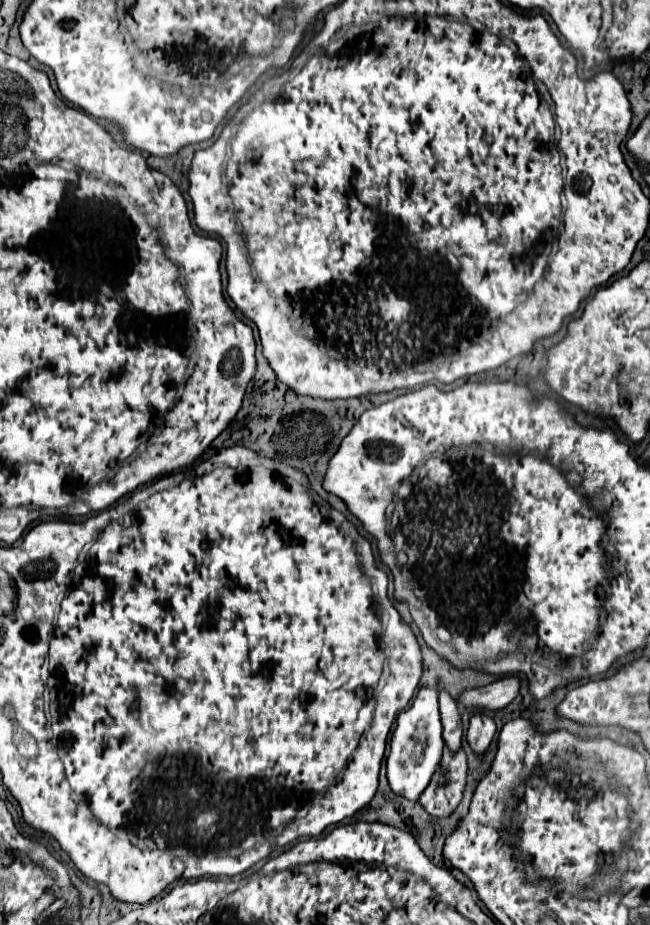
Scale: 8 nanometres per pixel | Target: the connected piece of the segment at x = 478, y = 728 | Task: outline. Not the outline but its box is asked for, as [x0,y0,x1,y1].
[468,710,496,754]

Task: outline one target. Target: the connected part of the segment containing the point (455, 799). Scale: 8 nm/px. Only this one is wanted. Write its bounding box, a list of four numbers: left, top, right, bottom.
[420,746,468,816]

